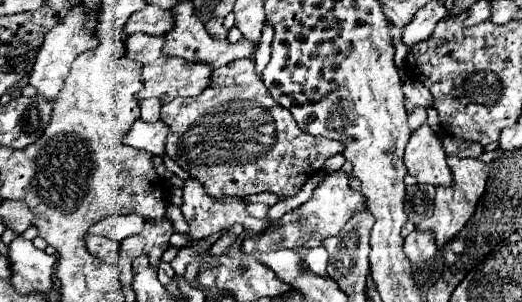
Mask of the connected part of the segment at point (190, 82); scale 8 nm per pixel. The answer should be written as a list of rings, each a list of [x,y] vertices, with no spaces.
[[[131,35],[125,37],[127,45],[127,57],[133,61],[141,61],[141,81],[143,81],[143,91],[137,93],[137,99],[149,99],[155,97],[163,105],[173,101],[175,97],[189,97],[189,95],[199,95],[205,85],[209,85],[211,69],[205,69],[205,65],[185,65],[185,61],[177,61],[175,57],[165,57],[161,53],[163,47],[163,37],[149,37],[149,35]]]

